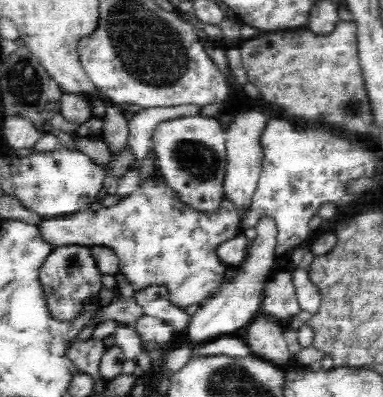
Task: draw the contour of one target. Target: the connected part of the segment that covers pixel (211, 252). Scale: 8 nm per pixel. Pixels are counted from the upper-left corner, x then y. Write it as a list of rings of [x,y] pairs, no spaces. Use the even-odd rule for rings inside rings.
[[[155,176],[146,179],[136,191],[120,198],[112,207],[103,207],[98,211],[82,210],[62,218],[45,218],[38,226],[42,228],[46,240],[52,242],[52,249],[58,244],[110,248],[118,257],[119,272],[126,277],[128,285],[133,287],[134,292],[142,291],[146,287],[164,286],[168,290],[170,303],[184,310],[190,309],[190,305],[194,303],[200,305],[207,299],[216,297],[220,291],[229,265],[220,261],[218,247],[242,232],[240,220],[240,212],[228,196],[222,197],[213,212],[202,212],[190,204],[184,204],[178,192],[174,191],[166,180]]]

